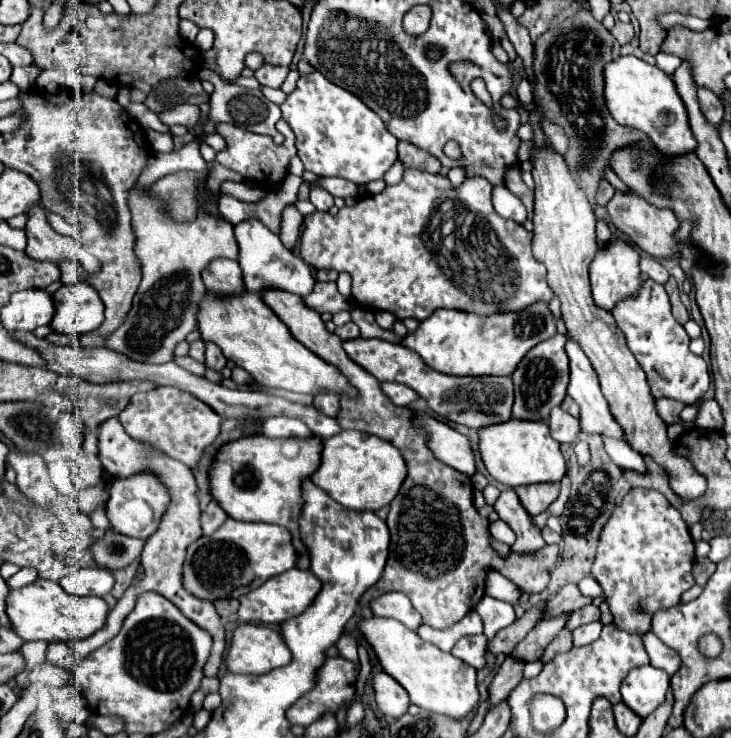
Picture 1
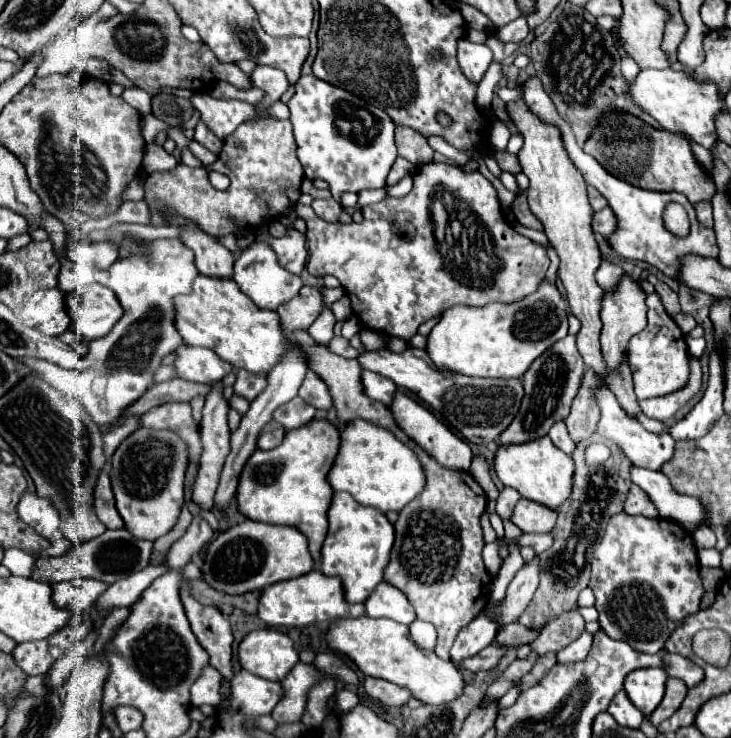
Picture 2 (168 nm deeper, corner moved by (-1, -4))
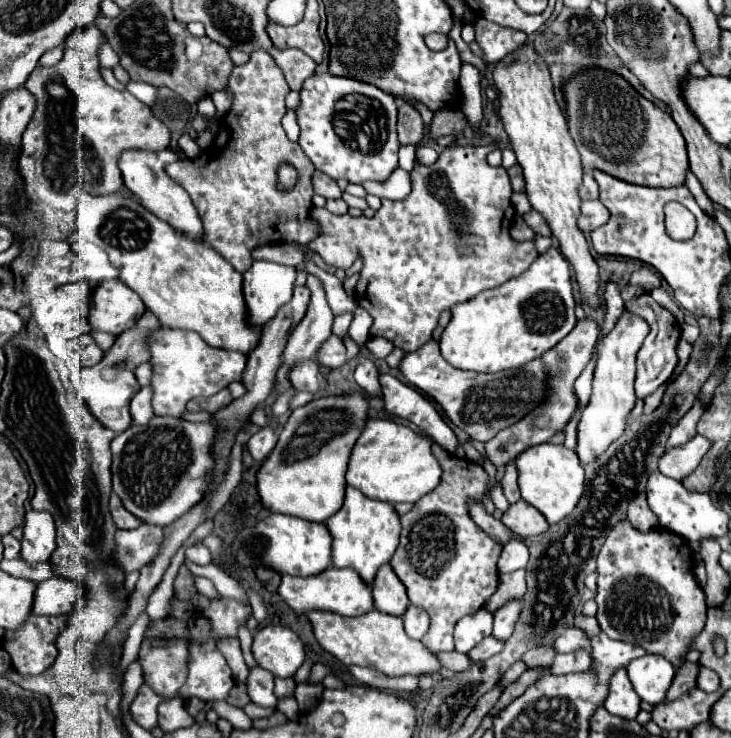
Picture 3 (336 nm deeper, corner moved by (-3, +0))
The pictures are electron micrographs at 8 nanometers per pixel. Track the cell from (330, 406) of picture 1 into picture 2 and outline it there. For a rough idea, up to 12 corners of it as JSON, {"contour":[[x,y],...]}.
{"contour":[[310,369],[298,395],[316,409],[332,407],[328,385]]}

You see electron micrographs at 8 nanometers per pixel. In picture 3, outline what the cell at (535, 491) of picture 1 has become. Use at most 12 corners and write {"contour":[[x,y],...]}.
{"contour":[[522,499],[510,505],[502,523],[524,537],[550,527],[546,517]]}

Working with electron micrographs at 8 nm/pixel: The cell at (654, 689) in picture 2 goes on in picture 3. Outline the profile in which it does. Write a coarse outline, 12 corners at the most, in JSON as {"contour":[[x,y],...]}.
{"contour":[[658,655],[634,659],[626,671],[642,701],[664,701],[674,677]]}

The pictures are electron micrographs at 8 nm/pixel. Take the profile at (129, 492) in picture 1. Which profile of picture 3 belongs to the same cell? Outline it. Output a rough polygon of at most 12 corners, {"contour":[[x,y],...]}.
{"contour":[[152,417],[112,441],[112,487],[166,527],[206,491],[216,423]]}

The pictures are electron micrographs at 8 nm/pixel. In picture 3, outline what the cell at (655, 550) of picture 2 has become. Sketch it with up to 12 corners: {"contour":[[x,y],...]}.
{"contour":[[628,519],[598,555],[598,625],[674,665],[706,623],[686,539]]}

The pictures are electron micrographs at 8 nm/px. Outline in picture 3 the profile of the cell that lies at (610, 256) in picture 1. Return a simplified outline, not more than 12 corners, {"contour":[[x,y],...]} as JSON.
{"contour":[[624,309],[596,343],[582,463],[624,433],[648,323]]}

